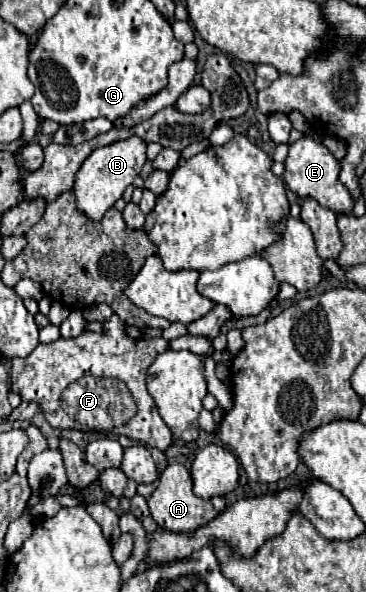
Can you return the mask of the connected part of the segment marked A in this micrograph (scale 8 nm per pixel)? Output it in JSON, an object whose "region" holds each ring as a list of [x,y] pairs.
{"region":[[[172,463],[162,471],[160,483],[158,483],[156,491],[152,493],[152,497],[148,499],[148,507],[150,507],[152,519],[158,523],[160,529],[168,529],[174,533],[192,533],[192,531],[208,525],[212,519],[216,519],[220,515],[218,509],[226,507],[226,499],[224,497],[212,497],[212,499],[196,497],[192,493],[190,471],[180,463]]]}

